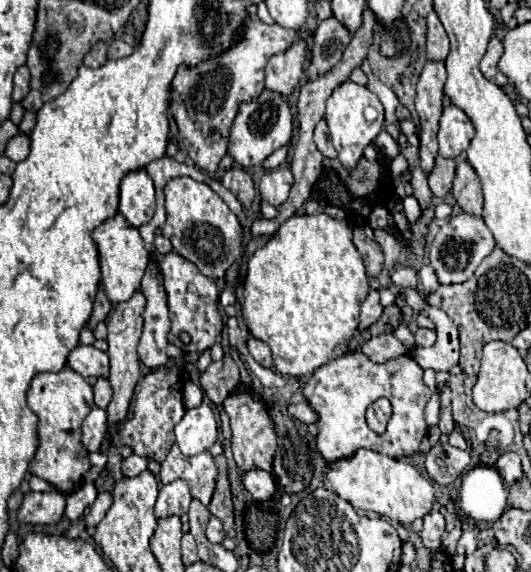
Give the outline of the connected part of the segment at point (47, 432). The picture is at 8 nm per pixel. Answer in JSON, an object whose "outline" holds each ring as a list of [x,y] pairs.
{"outline":[[[64,366],[56,374],[36,374],[30,388],[28,388],[28,406],[32,412],[38,416],[38,448],[36,454],[28,466],[28,472],[50,482],[56,490],[60,490],[64,496],[80,490],[80,486],[86,480],[86,474],[90,470],[90,460],[88,460],[88,450],[82,446],[82,422],[92,410],[92,386],[72,368]]]}

